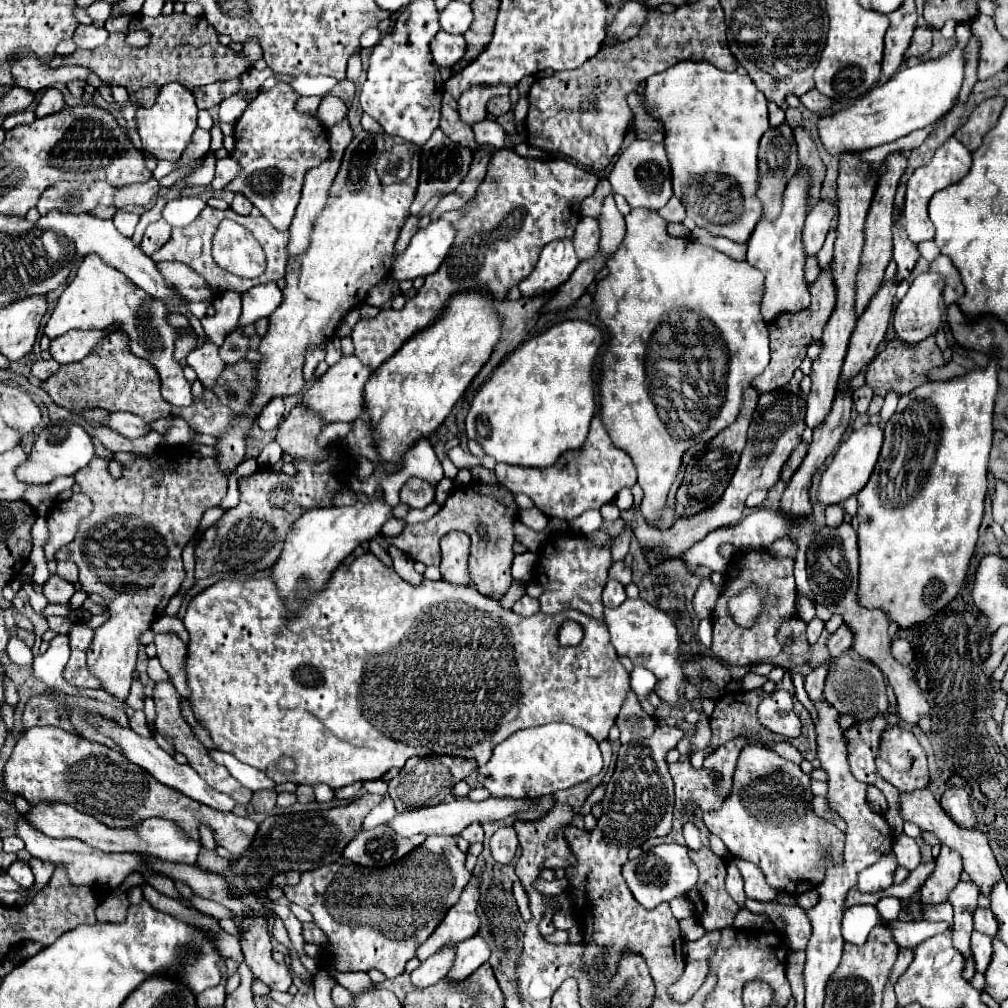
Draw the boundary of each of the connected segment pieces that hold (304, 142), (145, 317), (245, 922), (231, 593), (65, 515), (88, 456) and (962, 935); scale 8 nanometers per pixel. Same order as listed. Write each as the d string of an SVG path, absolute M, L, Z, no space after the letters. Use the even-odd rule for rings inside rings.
M280 82L248 104L234 126L236 148L230 154L242 166L242 172L224 188L242 192L278 230L288 230L294 218L306 170L318 166L330 152L324 126L314 116L296 112L296 98L294 90Z
M90 254L82 258L82 266L78 266L76 278L62 292L52 316L48 318L44 334L48 338L58 338L74 328L100 330L106 326L118 326L120 332L128 336L130 352L134 352L138 358L146 358L158 370L160 392L164 400L172 406L190 406L190 382L184 378L182 366L174 358L174 342L180 332L188 332L194 338L198 338L198 334L190 326L172 326L168 322L168 316L170 312L166 312L166 306L162 306L162 302L154 302L154 298L150 298L142 288L134 286L134 282L130 282L120 270L104 264L102 258Z
M248 908L248 912L236 912L240 920L240 944L242 954L254 978L268 984L272 990L286 992L292 984L292 972L286 964L272 960L272 944L268 932L268 916Z
M366 552L358 558L354 558L348 564L342 564L334 576L328 582L328 588L316 594L310 602L310 606L300 616L290 616L286 606L280 602L278 592L274 588L274 582L270 576L262 578L250 578L246 582L242 580L218 580L214 586L206 588L204 592L196 594L184 616L184 626L188 626L190 634L190 650L186 660L186 672L188 672L188 684L192 690L192 710L194 716L202 722L202 726L210 732L214 744L222 752L230 752L240 762L250 764L258 770L264 770L268 778L272 778L276 784L282 782L294 782L294 784L326 784L330 788L342 788L354 782L364 780L378 780L382 778L388 768L402 768L408 758L412 756L428 756L428 754L440 754L432 750L450 750L444 754L450 756L462 756L462 758L474 758L478 764L486 764L490 758L490 752L496 744L506 740L510 734L522 728L530 726L542 726L550 724L552 720L560 720L566 724L572 724L576 728L586 730L594 740L602 742L608 738L610 728L614 726L614 720L622 708L622 702L626 698L630 680L626 670L622 668L614 646L610 644L610 636L606 626L602 622L594 622L594 618L576 612L576 610L564 610L560 614L534 614L530 618L524 618L520 614L514 614L510 610L504 610L498 602L482 596L472 586L456 586L446 580L422 580L420 584L408 584L402 580L394 568L384 566L372 552ZM564 620L574 620L582 626L584 638L578 646L560 646L558 644L558 630ZM322 726L332 734L322 734ZM282 756L288 756L296 762L296 770L286 774L278 768L278 760Z
M82 492L74 494L66 502L56 502L56 506L52 508L52 512L46 518L48 532L50 532L48 542L42 546L46 560L54 560L54 552L58 548L66 546L66 542L74 540L78 522L82 518L86 518L90 514L90 510L92 510L92 502Z
M58 420L40 430L26 462L22 462L16 468L16 478L30 486L32 484L50 484L58 476L76 474L80 468L84 468L92 460L92 456L94 456L94 446L92 446L92 438L86 434L86 430L74 422Z
M958 882L948 896L954 906L954 948L966 956L970 954L972 914L978 908L978 894L980 890L972 882Z

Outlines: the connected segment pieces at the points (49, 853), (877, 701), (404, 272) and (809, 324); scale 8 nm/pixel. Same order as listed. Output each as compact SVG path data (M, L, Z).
M20 818L16 822L18 828L18 836L26 842L26 850L42 860L50 860L54 864L66 864L68 868L68 876L70 882L76 886L102 886L102 888L116 888L122 884L122 880L130 874L130 872L142 872L146 870L146 866L142 864L142 860L134 854L106 854L102 850L96 850L84 842L72 840L72 838L50 838L38 830L34 830L24 818Z
M840 656L828 664L828 678L824 686L824 700L830 702L840 714L852 716L856 722L872 720L888 710L884 674L866 660L854 660L852 656Z
M444 220L430 222L426 228L420 228L412 236L408 248L396 256L390 276L402 282L434 274L442 264L444 256L448 254L454 236L456 230L452 228L450 222Z
M828 268L824 272L820 272L820 278L814 284L810 284L810 296L812 296L812 304L806 310L802 310L798 314L784 314L780 320L774 322L774 326L768 328L770 330L770 364L752 382L752 388L756 388L758 394L764 394L764 392L770 392L770 390L776 390L776 388L788 384L794 370L804 360L806 348L814 340L822 338L824 324L828 322L828 318L834 310L834 302L836 302L836 288L834 288L834 282L832 282Z

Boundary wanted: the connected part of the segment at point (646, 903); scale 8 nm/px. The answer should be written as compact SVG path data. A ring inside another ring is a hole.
M658 844L658 846L650 848L648 852L640 854L638 858L626 862L622 874L624 874L624 880L626 880L632 896L636 898L636 902L648 910L656 908L660 902L668 902L676 896L688 894L698 882L698 870L694 868L694 864L688 856L688 848L680 846L680 844Z

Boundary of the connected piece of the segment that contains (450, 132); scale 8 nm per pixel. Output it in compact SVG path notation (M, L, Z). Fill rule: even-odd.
M444 94L444 100L442 100L440 130L452 142L458 142L462 146L470 146L470 150L480 150L482 148L480 144L476 144L472 128L460 120L460 116L458 116L458 102L450 94Z

